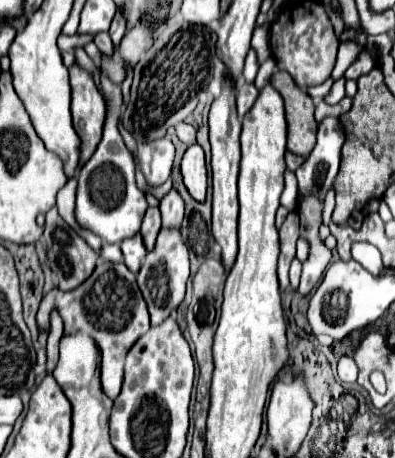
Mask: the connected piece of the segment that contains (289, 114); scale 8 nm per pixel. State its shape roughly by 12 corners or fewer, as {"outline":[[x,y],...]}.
{"outline":[[286,72],[270,84],[284,98],[286,148],[308,156],[318,124],[312,98]]}

